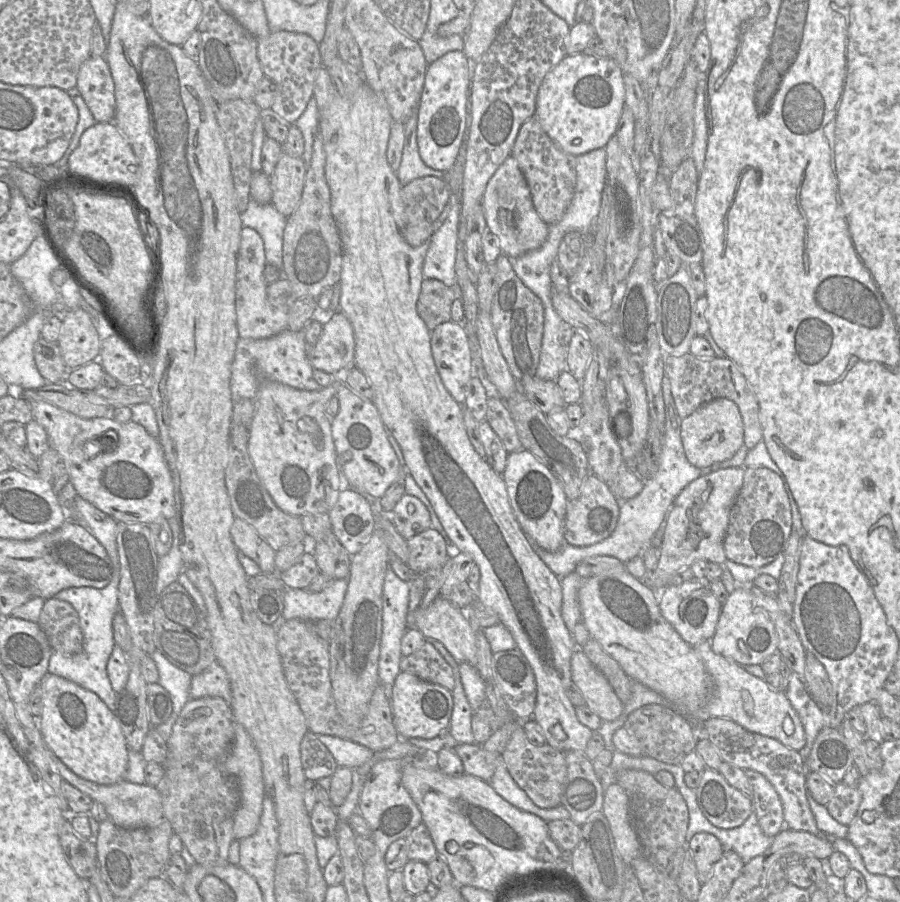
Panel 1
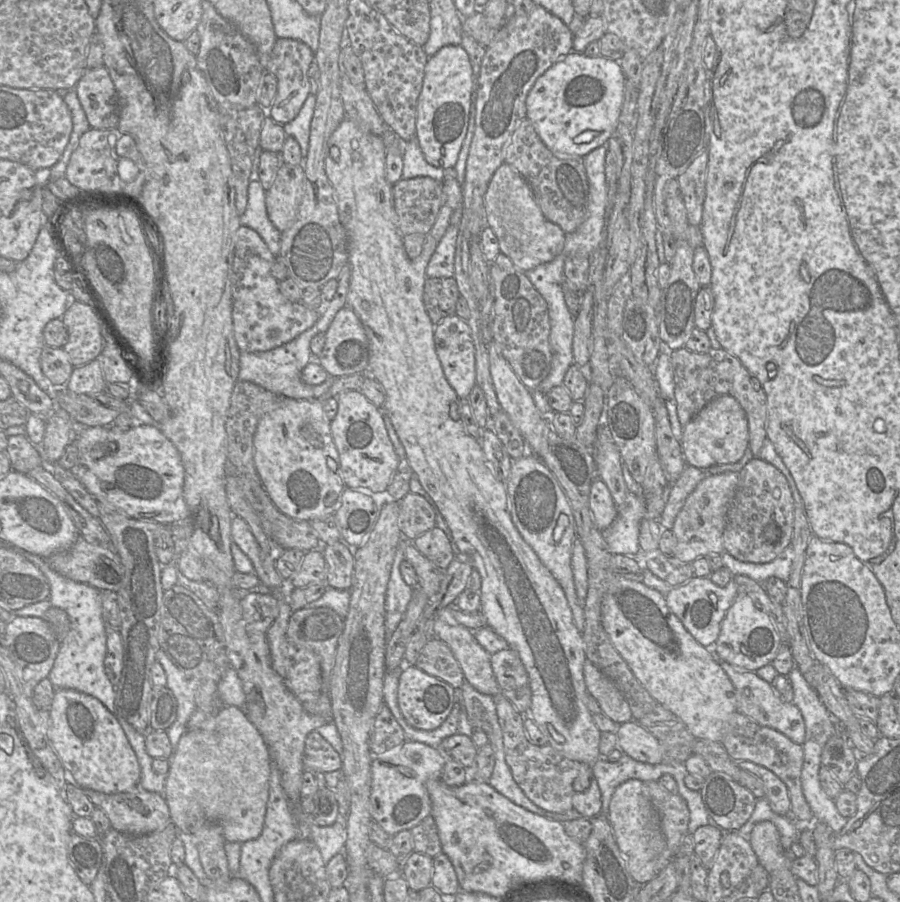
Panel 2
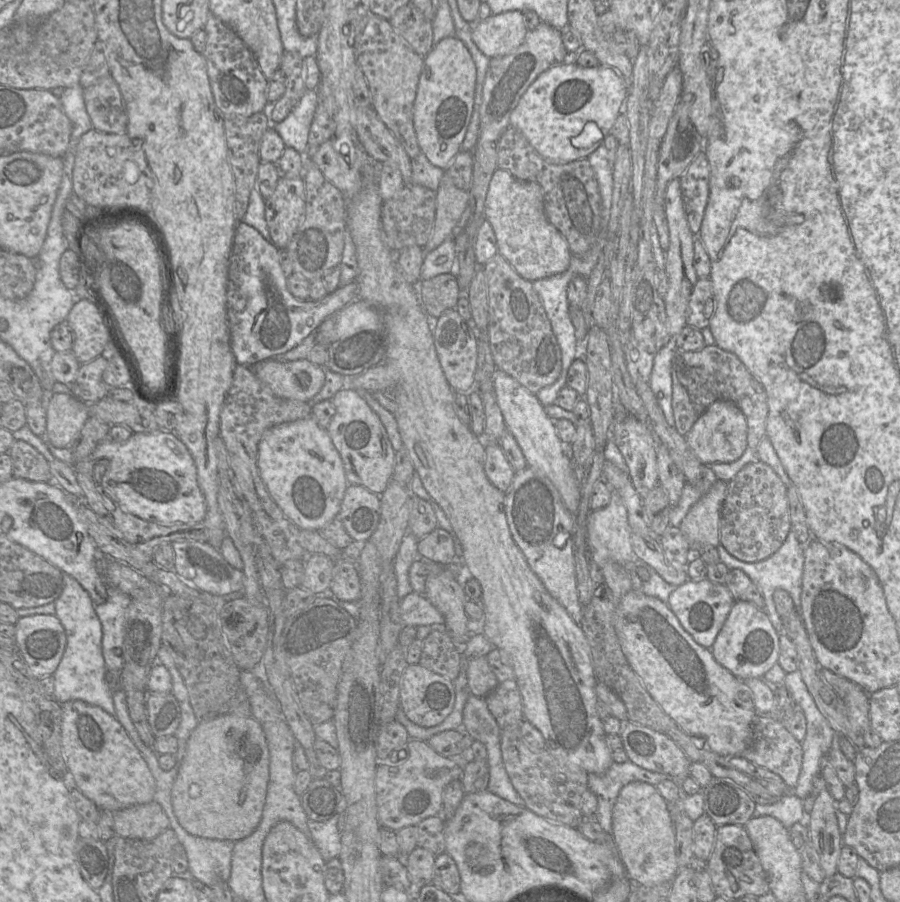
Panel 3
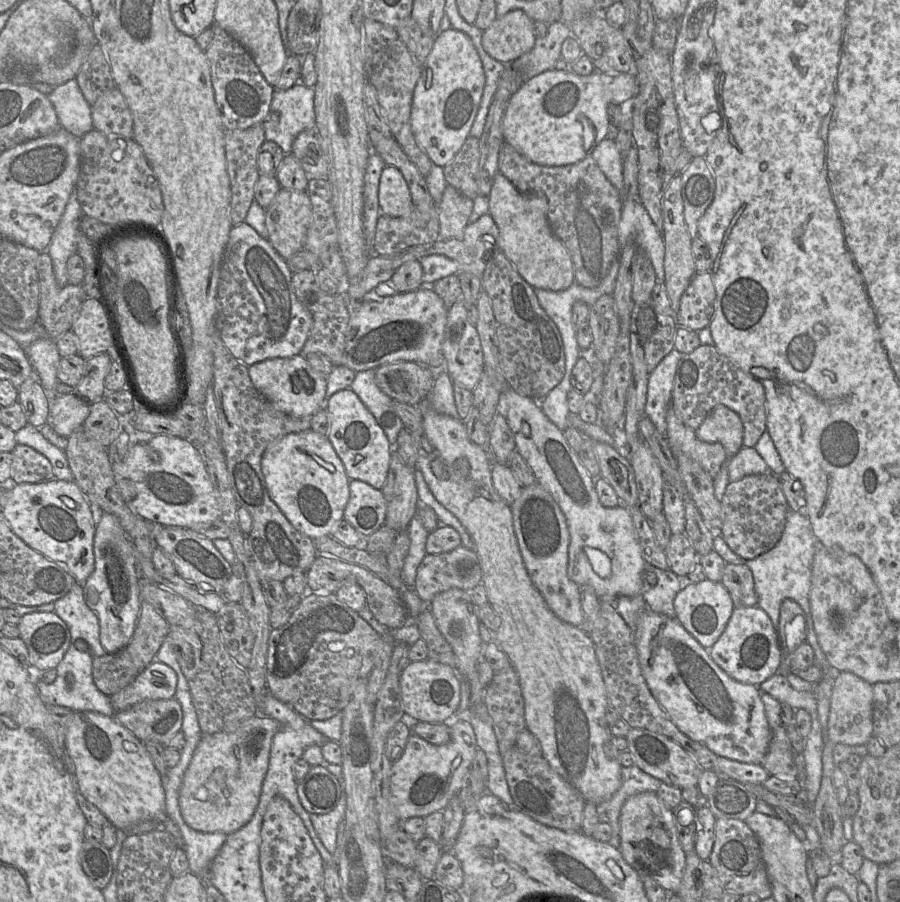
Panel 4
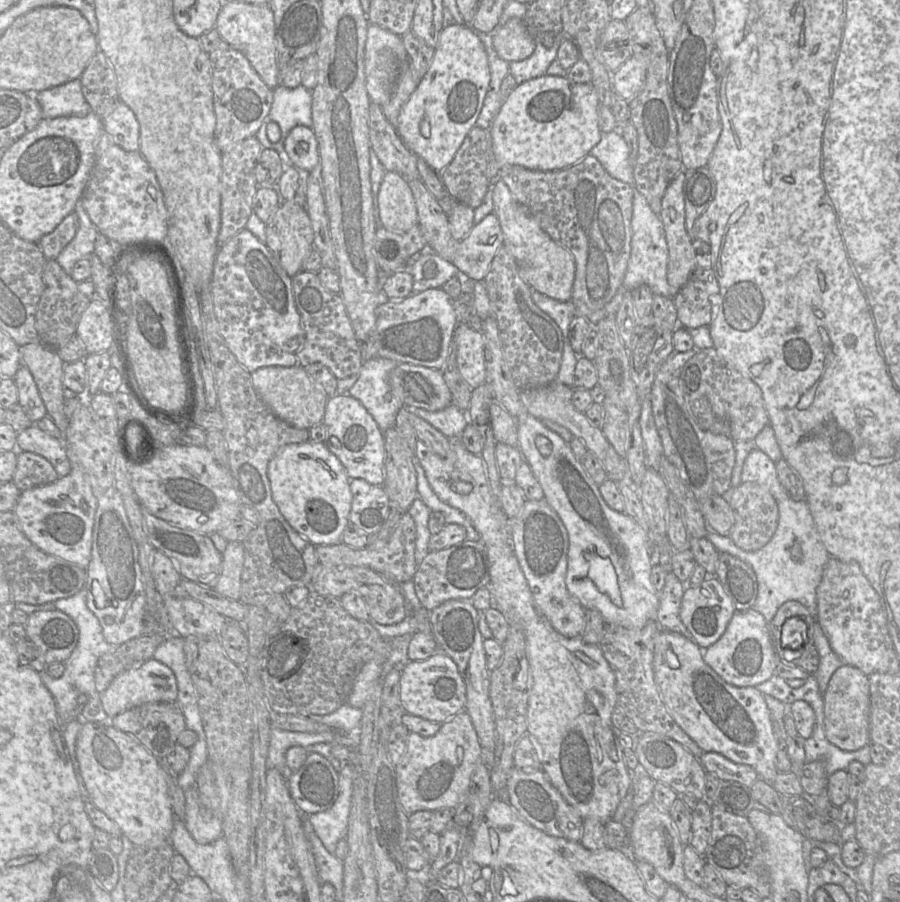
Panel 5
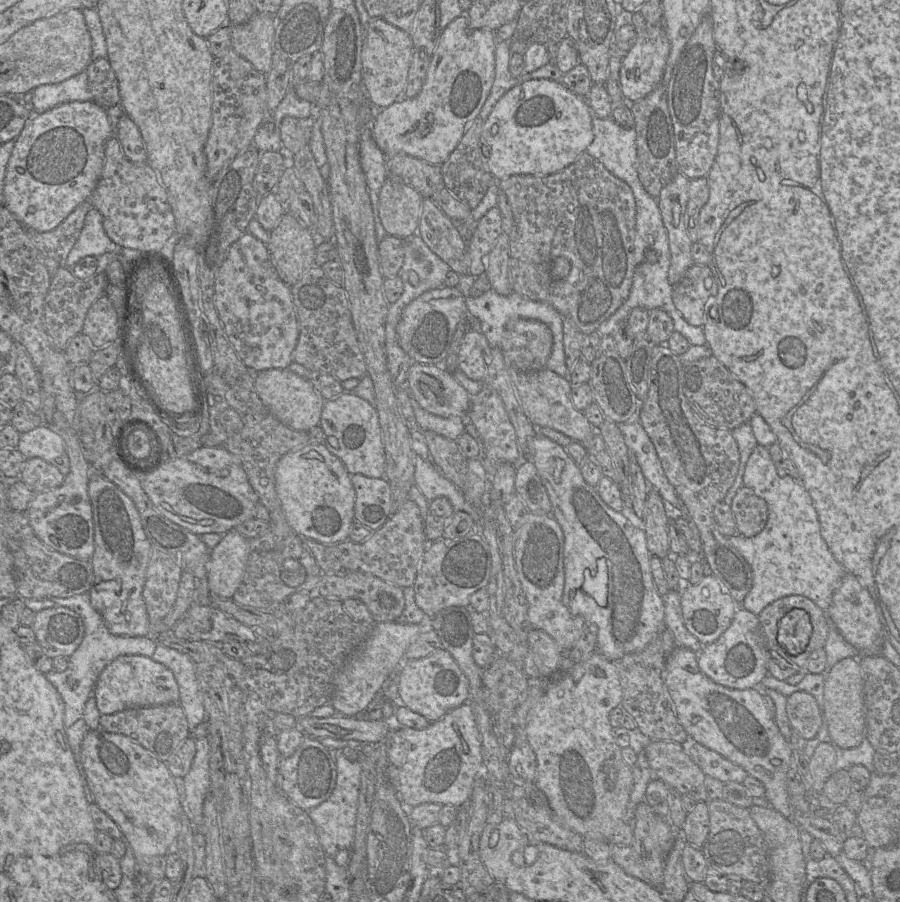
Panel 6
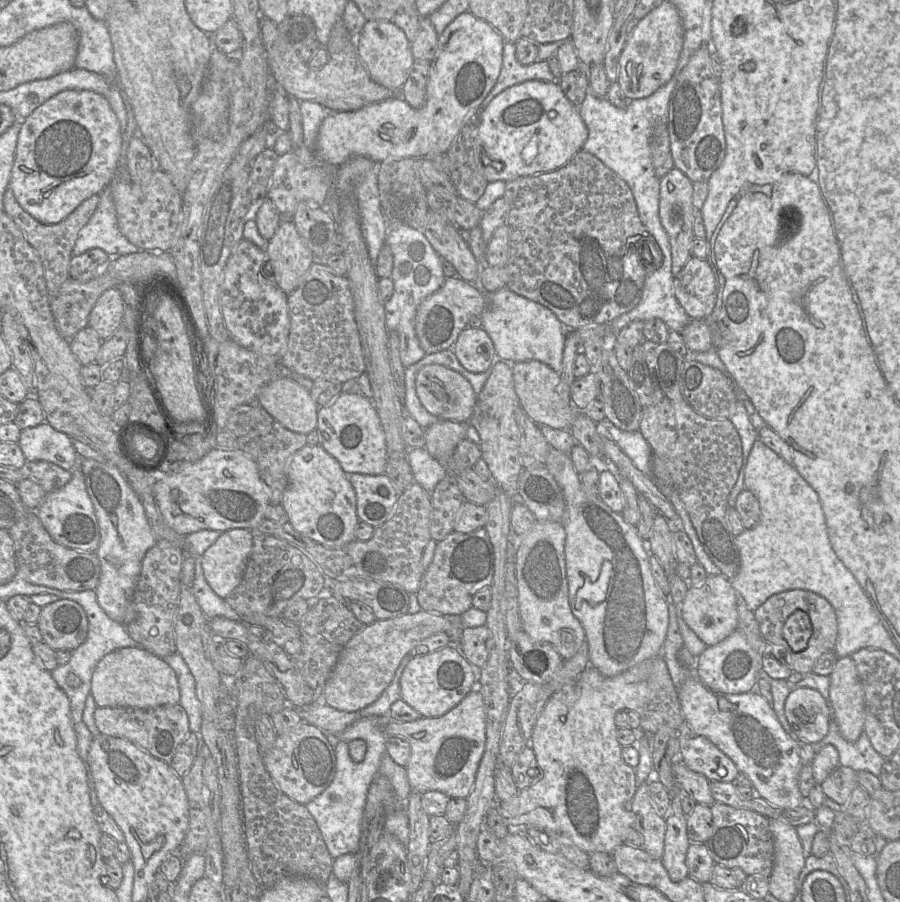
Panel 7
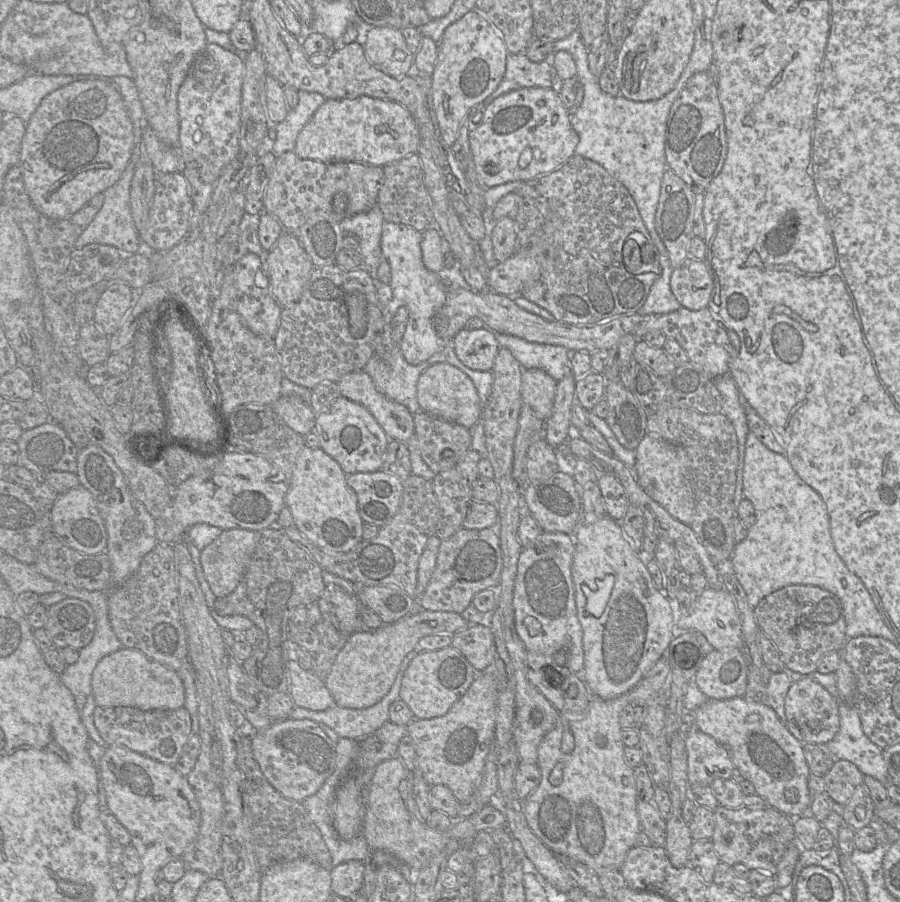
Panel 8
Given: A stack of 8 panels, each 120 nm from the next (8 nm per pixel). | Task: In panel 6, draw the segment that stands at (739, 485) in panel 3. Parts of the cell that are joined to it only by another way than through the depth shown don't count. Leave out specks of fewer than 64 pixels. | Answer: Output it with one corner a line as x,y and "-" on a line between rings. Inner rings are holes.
743,485
736,493
731,509
737,524
737,534
753,537
765,527
768,519
768,505
751,488

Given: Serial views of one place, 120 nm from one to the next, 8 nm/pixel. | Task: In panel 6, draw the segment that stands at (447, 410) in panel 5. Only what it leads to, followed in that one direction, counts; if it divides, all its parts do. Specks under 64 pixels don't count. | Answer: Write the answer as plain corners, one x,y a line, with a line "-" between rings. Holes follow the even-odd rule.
410,395
410,401
415,413
418,428
422,431
433,431
450,440
457,440
463,432
470,434
480,443
480,434
468,417
441,417
427,412
417,400

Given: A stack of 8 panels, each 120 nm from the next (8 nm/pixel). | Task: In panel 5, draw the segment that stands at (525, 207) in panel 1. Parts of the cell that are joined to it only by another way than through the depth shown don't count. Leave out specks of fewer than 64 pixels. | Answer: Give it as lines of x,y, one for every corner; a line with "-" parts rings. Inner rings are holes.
501,179
492,183
493,213
500,222
503,246
515,259
519,276
541,294
561,302
571,300
575,278
575,259
572,253
542,230
535,217
517,202

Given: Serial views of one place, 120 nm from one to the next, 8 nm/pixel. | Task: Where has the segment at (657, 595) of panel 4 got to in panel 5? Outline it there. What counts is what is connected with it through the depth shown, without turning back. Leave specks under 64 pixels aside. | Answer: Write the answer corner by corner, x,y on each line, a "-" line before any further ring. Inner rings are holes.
666,572
665,584
659,592
659,607
656,622
661,629
677,632
693,639
680,618
680,607
686,583
681,582
673,572

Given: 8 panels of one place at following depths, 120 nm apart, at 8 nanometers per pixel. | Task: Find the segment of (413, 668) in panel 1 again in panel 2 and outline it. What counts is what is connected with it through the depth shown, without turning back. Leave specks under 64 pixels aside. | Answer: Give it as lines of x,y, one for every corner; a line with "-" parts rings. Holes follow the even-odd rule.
439,638
426,642
414,664
429,675
437,677
454,689
464,682
461,667
448,645

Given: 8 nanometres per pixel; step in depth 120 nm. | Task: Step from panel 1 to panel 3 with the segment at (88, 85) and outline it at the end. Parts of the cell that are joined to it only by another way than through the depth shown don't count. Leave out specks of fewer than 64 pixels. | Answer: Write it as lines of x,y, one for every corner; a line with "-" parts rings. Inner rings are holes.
111,75
84,88
83,96
94,129
105,133
126,133
128,116
125,104

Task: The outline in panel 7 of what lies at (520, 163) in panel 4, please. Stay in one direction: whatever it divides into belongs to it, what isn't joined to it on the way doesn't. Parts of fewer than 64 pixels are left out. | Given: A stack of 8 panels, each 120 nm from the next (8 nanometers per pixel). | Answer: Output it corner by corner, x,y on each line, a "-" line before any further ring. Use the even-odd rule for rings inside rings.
581,150
562,168
553,172
531,177
524,177
506,183
504,197
509,204
507,225
510,231
510,256
504,266
508,274
507,288
531,301
537,302
552,311
557,318
569,329
591,328
600,324
609,324
612,320
633,310
642,298
644,283
647,276
655,271
647,271
639,263
638,247
630,245
627,239
638,236
645,243
655,245
656,240
642,224
633,193
627,183
606,167
598,158

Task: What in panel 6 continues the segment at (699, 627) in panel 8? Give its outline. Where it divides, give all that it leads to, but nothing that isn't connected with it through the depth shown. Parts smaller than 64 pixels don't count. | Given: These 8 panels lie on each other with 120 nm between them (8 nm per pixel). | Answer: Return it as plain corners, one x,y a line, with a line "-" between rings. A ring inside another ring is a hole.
713,573
705,576
697,585
688,585
681,591
682,618
687,630
702,644
716,641
731,625
735,612
740,607
727,588

